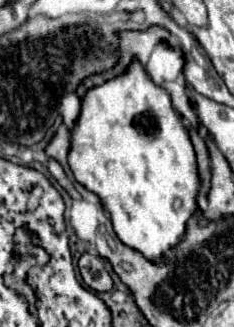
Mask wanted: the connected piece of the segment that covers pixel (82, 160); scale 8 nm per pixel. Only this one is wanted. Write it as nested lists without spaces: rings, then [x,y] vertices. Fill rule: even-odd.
[[[131,61],[121,75],[85,93],[79,117],[71,131],[67,159],[75,179],[101,199],[103,207],[109,211],[117,237],[125,245],[137,249],[151,261],[161,261],[163,253],[183,239],[181,233],[185,233],[185,225],[197,203],[199,177],[195,151],[187,129],[171,105],[169,93],[151,81],[139,61]]]

